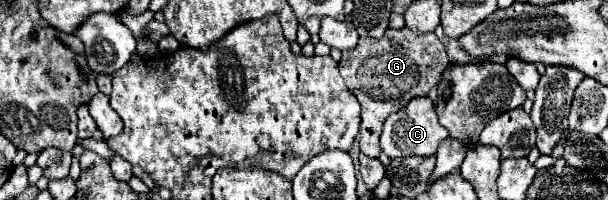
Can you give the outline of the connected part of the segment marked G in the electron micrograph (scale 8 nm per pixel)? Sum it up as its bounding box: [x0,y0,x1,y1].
[338,27,450,155]

